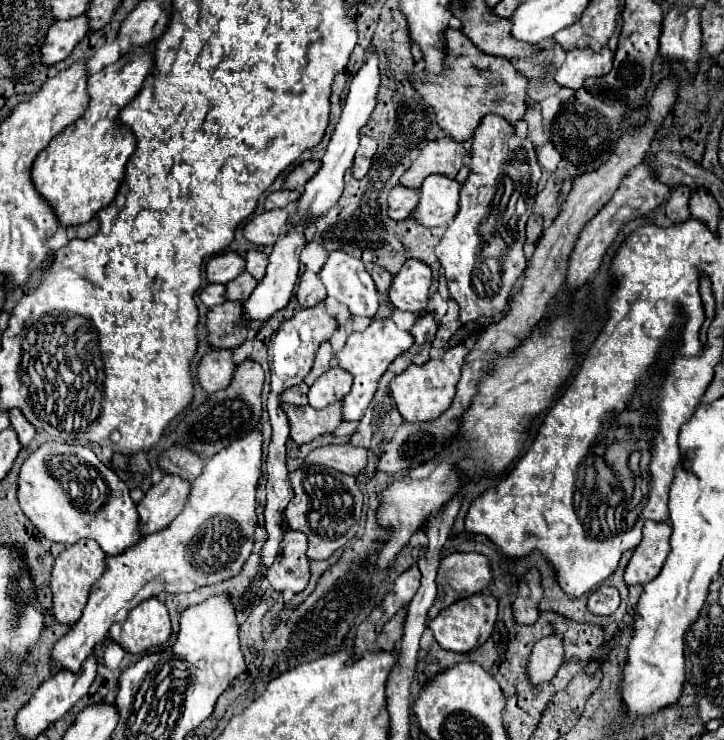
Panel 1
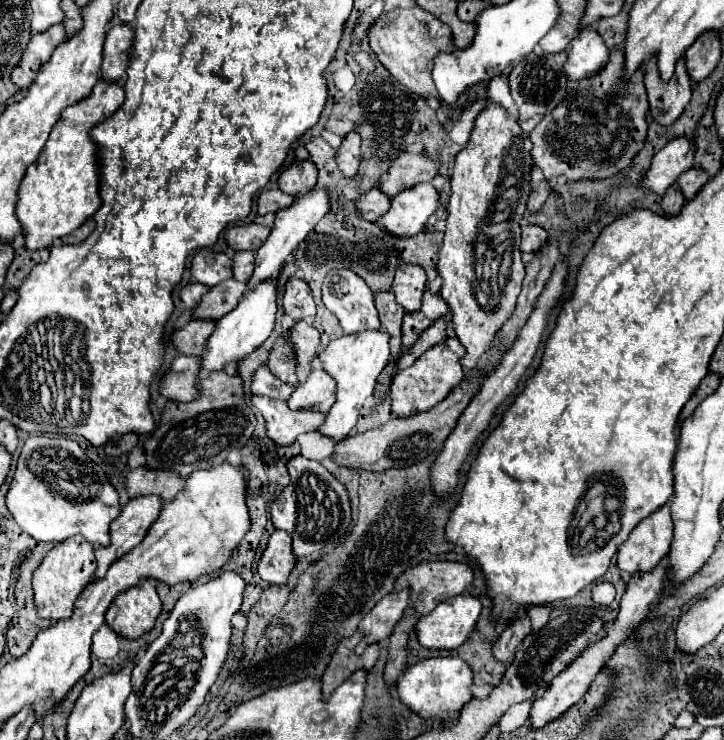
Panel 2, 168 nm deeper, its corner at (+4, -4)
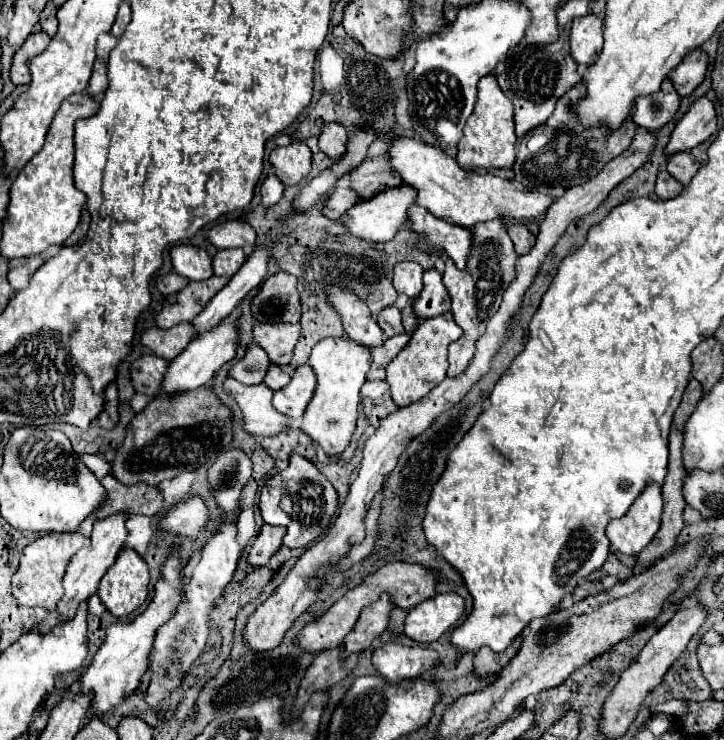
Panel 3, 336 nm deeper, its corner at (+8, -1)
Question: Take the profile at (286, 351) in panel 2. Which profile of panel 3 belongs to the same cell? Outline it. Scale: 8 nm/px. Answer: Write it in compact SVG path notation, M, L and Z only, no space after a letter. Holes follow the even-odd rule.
M270 365L268 373L266 373L266 377L264 377L264 383L266 383L272 391L278 391L280 387L284 387L284 385L288 383L288 379L290 379L290 375L288 375L286 371L282 371L282 369L276 367L276 365Z

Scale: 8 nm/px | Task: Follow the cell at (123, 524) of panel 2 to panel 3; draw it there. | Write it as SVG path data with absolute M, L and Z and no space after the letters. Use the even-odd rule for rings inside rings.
M110 515L108 519L94 523L94 531L92 531L92 537L90 537L92 539L90 547L88 549L80 549L70 559L70 563L68 563L68 569L66 569L66 575L64 575L64 581L62 581L62 585L64 585L64 597L58 601L56 609L48 611L48 617L34 627L36 633L48 633L50 629L54 629L64 619L72 619L74 617L72 613L78 609L78 605L82 601L86 601L90 595L96 593L96 587L98 587L100 579L108 571L108 567L116 561L116 555L120 553L120 549L126 543L126 535L128 535L126 525L124 525L126 519L128 519L126 515Z

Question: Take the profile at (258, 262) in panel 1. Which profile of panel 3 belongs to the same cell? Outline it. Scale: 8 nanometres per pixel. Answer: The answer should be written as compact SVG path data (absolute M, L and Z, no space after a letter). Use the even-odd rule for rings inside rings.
M220 249L212 257L212 269L220 277L232 277L244 263L244 251L242 249Z

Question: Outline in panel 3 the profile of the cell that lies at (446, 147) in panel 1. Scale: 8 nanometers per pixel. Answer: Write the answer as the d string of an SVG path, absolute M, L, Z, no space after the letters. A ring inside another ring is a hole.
M388 155L368 157L356 171L350 171L350 187L358 193L360 199L370 199L376 193L398 187L402 179L394 175L392 167L388 167Z

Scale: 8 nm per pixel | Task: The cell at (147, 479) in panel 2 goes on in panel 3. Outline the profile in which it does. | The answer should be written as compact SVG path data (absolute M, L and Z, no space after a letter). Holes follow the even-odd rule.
M106 475L100 483L106 489L106 499L92 513L94 519L106 519L112 513L152 517L156 511L160 511L164 507L162 493L148 483L122 485L112 475Z

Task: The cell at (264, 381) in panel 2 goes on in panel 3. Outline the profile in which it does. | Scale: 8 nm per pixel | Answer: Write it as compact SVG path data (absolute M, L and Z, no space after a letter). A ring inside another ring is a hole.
M250 343L246 347L244 357L230 367L228 375L244 385L258 385L262 383L268 367L270 363L268 363L268 355L264 355L264 349L258 343Z

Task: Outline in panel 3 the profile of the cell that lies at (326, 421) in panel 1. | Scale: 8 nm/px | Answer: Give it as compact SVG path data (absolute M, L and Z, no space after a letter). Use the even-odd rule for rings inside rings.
M228 377L224 381L224 391L238 403L242 411L242 427L246 433L272 437L286 427L288 417L274 411L272 391L264 387L264 383L242 385L236 379Z

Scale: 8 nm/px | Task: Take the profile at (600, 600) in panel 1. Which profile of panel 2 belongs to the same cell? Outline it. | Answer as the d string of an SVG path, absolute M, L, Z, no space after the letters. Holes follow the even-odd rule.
M598 582L592 588L592 600L596 606L608 606L614 600L614 586L608 582Z

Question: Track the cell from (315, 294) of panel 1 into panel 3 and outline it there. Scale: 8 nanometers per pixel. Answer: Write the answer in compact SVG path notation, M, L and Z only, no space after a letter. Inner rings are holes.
M284 271L266 277L258 293L252 297L250 309L260 323L298 323L300 295L296 277Z

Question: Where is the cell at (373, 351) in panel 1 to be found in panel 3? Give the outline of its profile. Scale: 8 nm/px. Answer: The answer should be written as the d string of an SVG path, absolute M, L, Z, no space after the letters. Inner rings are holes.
M328 337L314 345L308 365L314 369L316 389L304 411L300 429L322 449L326 457L336 459L344 453L356 429L356 409L360 401L360 387L366 381L366 373L370 369L370 349L360 347L358 343L352 343L344 337Z

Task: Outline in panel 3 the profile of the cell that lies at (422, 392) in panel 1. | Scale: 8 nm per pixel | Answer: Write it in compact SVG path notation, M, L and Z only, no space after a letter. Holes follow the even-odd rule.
M438 315L432 319L422 319L416 325L406 347L386 367L386 381L390 383L392 399L398 407L406 407L408 403L414 403L416 399L422 399L424 395L428 395L428 391L432 391L432 387L436 387L440 381L444 381L446 369L448 369L448 361L446 361L448 345L452 341L460 339L460 335L462 335L462 331L460 331L460 327L456 327L456 321L452 317L444 317L444 315Z

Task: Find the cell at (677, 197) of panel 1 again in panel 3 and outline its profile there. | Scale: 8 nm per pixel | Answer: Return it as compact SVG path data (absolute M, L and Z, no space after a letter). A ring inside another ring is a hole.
M660 171L658 173L658 179L656 179L656 195L660 199L670 199L670 197L676 197L680 195L684 185L680 185L672 175L668 175L668 171Z

